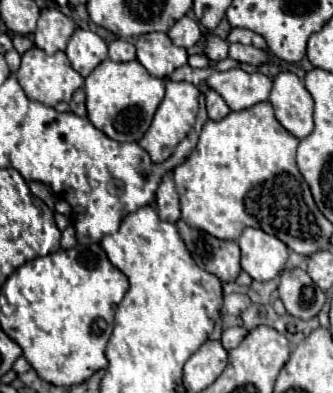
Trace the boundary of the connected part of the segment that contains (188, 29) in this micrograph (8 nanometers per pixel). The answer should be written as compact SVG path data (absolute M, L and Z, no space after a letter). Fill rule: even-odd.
M184 16L168 30L168 36L176 46L190 48L190 46L200 42L202 30L200 30L200 24L196 20L192 20L190 16Z

